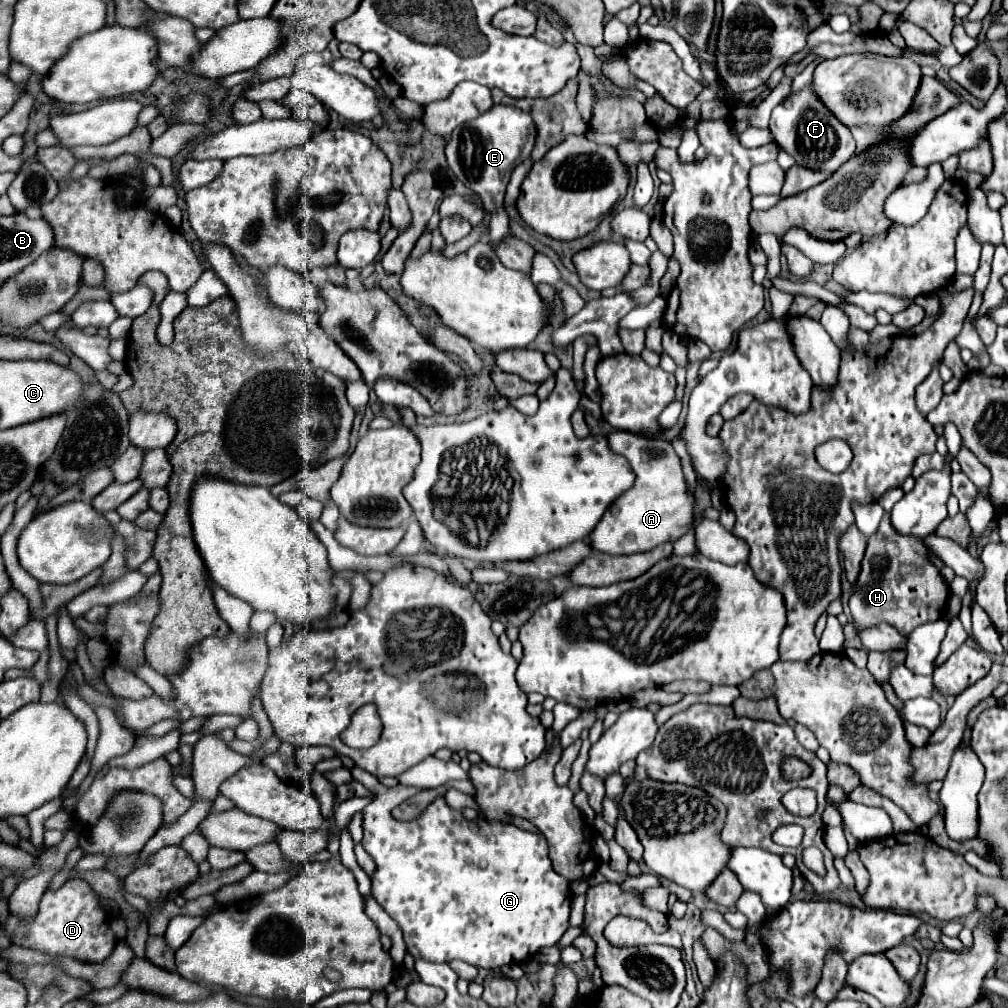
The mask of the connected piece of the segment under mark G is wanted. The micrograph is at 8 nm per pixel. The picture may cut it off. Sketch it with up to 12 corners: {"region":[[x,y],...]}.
{"region":[[364,809],[372,897],[418,959],[486,971],[568,929],[542,835]]}

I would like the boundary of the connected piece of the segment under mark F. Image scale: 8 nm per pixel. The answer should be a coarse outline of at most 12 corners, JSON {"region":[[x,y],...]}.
{"region":[[812,83],[770,117],[798,165],[836,171],[856,143]]}

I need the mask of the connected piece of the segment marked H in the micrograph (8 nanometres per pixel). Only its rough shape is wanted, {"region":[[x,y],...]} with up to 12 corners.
{"region":[[884,515],[848,601],[854,627],[910,635],[950,587]]}

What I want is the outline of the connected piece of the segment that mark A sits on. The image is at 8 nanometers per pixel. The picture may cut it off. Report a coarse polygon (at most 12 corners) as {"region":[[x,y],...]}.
{"region":[[608,435],[636,483],[590,535],[632,555],[680,539],[696,495],[670,441]]}

